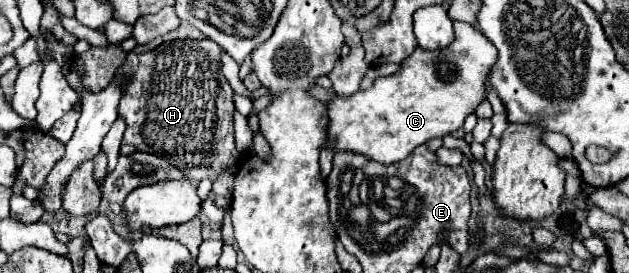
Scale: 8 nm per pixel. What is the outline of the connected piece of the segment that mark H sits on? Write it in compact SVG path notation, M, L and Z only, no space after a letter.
M183 39L163 43L145 53L131 51L127 53L123 67L119 67L119 73L131 75L131 83L127 83L117 107L119 117L127 125L119 149L121 155L149 151L181 169L191 181L215 181L223 171L237 165L239 153L233 141L233 89L221 71L221 47L217 43L211 43L211 39Z

